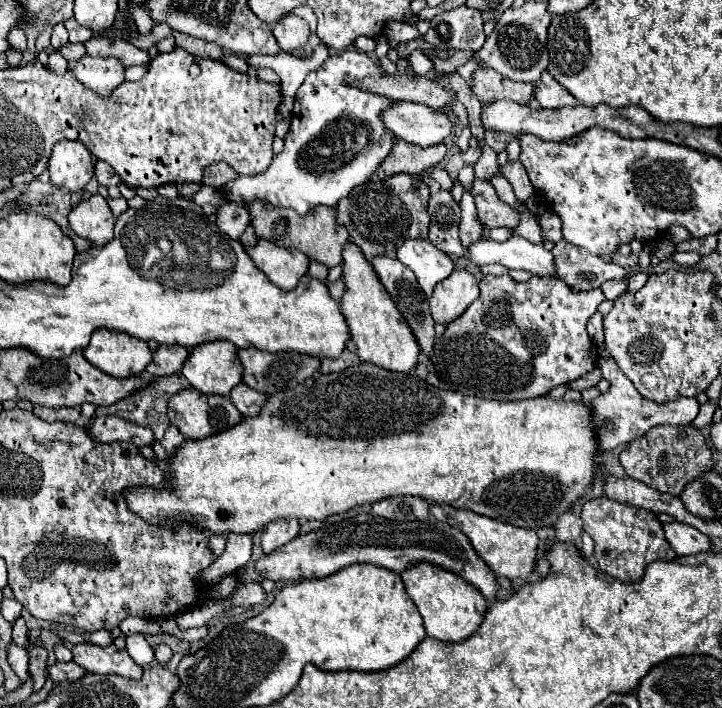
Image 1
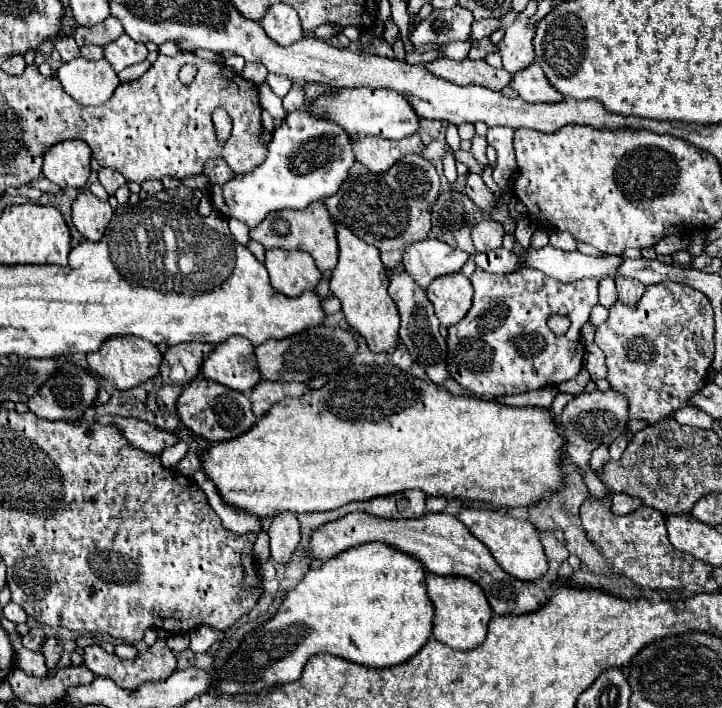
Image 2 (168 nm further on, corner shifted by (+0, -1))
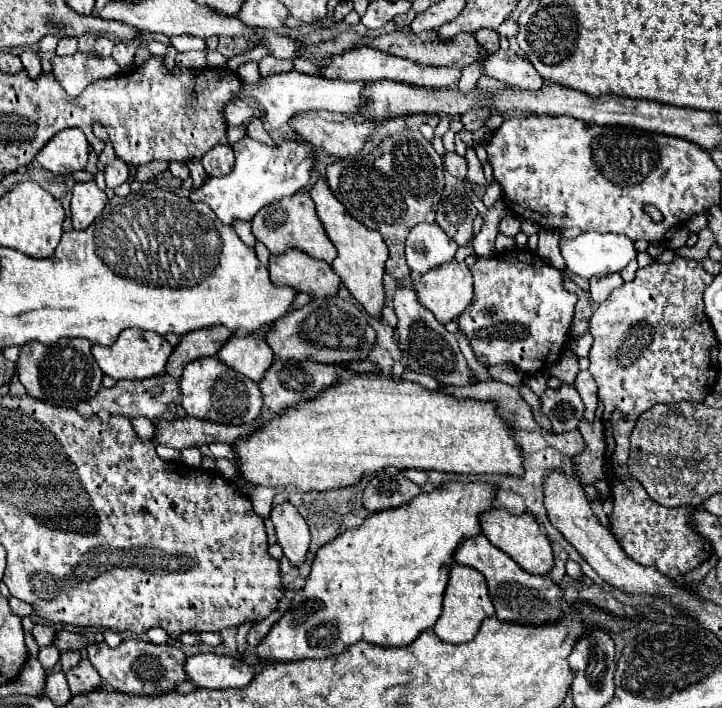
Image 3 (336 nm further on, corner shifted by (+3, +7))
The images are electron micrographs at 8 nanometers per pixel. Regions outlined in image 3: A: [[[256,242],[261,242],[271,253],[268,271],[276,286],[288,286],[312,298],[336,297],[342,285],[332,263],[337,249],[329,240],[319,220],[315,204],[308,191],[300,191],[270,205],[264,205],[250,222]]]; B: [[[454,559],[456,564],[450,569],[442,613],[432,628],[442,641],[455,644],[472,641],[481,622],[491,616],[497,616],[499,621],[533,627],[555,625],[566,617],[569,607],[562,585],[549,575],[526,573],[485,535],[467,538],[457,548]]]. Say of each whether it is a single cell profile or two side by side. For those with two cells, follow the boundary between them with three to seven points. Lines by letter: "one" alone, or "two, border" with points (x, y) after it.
A: two, border (271, 255), (278, 254), (292, 247), (331, 264)
B: two, border (456, 564), (461, 563), (472, 566), (484, 577), (487, 592), (496, 615)

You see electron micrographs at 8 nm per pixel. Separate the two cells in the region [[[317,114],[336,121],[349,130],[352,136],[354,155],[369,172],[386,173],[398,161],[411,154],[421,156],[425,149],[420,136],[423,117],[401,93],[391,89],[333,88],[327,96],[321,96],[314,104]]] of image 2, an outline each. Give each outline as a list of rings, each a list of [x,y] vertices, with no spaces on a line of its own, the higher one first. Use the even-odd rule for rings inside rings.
[[[366,87],[348,89],[333,88],[327,96],[321,96],[314,104],[317,114],[336,121],[349,130],[351,136],[376,136],[394,141],[405,140],[421,132],[423,117],[401,93],[391,89],[367,89]]]
[[[417,134],[400,141],[376,136],[352,136],[352,142],[357,161],[376,174],[386,173],[394,164],[411,154],[421,156],[425,149]]]

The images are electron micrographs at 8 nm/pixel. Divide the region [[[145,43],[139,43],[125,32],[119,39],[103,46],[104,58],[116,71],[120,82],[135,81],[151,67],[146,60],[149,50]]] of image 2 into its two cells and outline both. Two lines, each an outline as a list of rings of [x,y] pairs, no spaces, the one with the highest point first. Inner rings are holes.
[[[125,32],[119,39],[103,46],[104,58],[116,73],[125,70],[131,65],[146,60],[149,50],[145,43],[139,43],[127,36]]]
[[[144,60],[140,63],[136,63],[135,65],[131,65],[131,67],[128,67],[123,71],[120,71],[120,73],[117,75],[120,79],[120,82],[135,81],[135,79],[138,79],[141,77],[141,75],[144,75],[144,73],[146,73],[150,67],[150,61]]]

